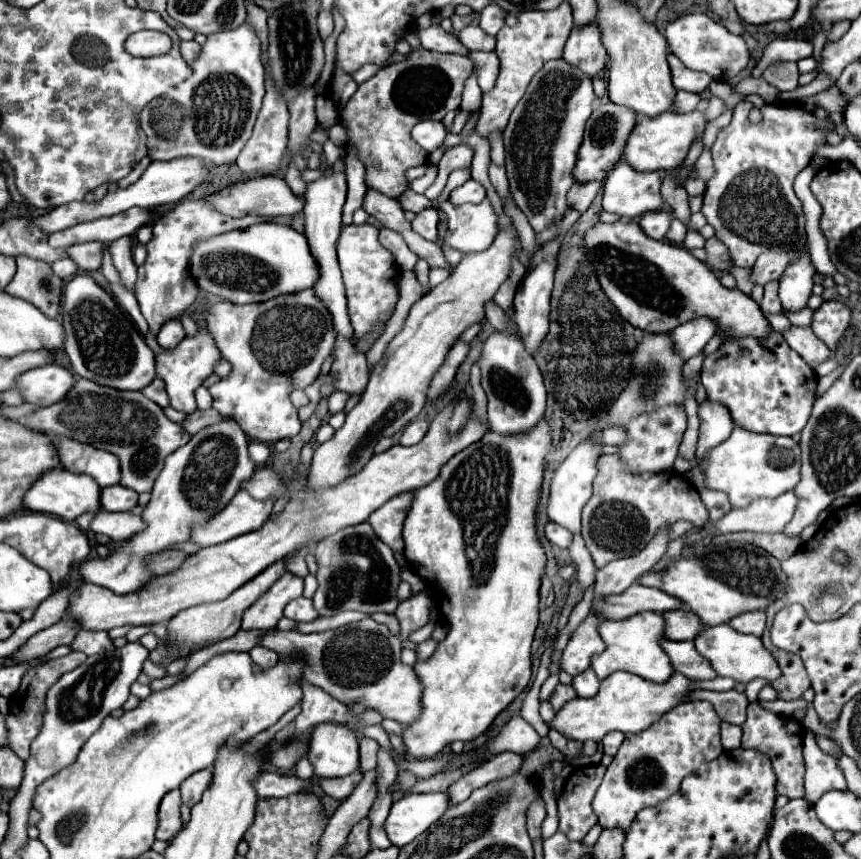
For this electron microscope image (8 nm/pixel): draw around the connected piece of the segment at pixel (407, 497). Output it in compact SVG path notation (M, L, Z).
M407 491L405 495L397 495L397 499L389 499L389 503L373 511L373 515L369 517L369 523L375 529L377 537L383 543L387 543L393 551L403 549L401 527L405 521L405 511L409 511L411 501L413 501L413 491Z

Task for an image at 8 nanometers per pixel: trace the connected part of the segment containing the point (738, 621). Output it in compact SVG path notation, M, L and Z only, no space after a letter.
M751 611L745 615L737 615L735 619L729 621L729 625L739 633L751 633L751 635L761 637L761 633L765 631L765 613L763 611Z

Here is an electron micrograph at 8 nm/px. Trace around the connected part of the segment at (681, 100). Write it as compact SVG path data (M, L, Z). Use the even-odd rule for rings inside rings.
M677 91L671 111L675 111L675 113L689 113L689 111L697 109L697 107L699 107L699 103L701 103L701 97L699 97L697 93L689 93L689 91Z

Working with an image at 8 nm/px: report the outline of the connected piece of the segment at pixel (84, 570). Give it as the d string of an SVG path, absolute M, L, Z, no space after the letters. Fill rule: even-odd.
M225 417L221 423L195 433L189 443L185 443L165 459L165 467L153 485L151 501L141 515L147 521L147 529L133 535L107 559L85 559L79 565L81 579L85 583L103 585L119 595L141 589L153 577L145 567L145 557L187 541L191 525L203 523L211 515L221 511L239 491L241 481L253 475L255 463L247 453L247 445L247 435L231 417Z

